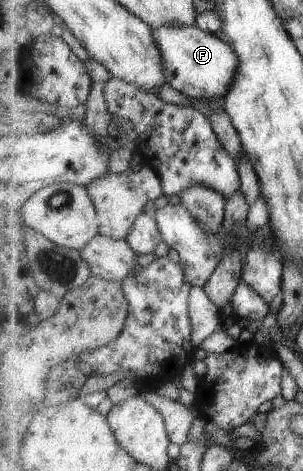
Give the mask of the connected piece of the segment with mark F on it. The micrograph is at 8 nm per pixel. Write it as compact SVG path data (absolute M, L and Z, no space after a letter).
M166 25L154 29L153 36L160 47L165 60L165 79L167 83L188 98L197 98L204 102L223 98L232 88L238 67L239 56L232 45L217 38L214 33L196 26Z

